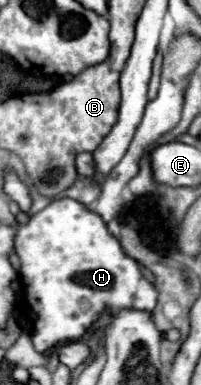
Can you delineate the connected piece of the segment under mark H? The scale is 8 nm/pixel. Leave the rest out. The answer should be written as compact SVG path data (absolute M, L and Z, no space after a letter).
M70 197L54 199L46 209L32 215L26 225L18 227L16 255L22 261L20 275L24 285L24 297L34 319L34 329L30 337L36 351L46 351L54 345L80 339L86 329L96 321L98 313L106 307L110 307L112 311L120 307L152 311L158 303L156 287L140 273L138 263L124 255L118 239L108 233L102 217Z

